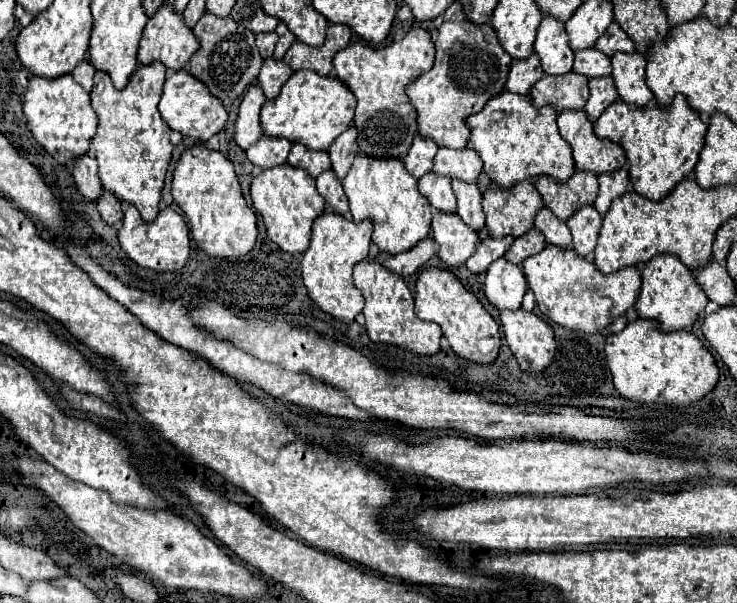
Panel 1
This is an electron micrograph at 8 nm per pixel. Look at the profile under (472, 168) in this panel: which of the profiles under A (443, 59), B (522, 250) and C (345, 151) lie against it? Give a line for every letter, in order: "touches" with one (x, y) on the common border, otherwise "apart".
A: touches (452, 148)
B: apart
C: apart

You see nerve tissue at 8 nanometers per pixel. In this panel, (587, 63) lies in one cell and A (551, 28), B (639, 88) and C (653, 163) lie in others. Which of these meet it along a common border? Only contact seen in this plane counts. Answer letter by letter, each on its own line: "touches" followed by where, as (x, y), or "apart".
A: touches (573, 61)
B: touches (611, 66)
C: apart

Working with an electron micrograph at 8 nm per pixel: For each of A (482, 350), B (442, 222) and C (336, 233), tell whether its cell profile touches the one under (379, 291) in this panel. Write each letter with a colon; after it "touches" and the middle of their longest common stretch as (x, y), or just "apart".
A: touches (424, 320)
B: apart
C: touches (354, 284)

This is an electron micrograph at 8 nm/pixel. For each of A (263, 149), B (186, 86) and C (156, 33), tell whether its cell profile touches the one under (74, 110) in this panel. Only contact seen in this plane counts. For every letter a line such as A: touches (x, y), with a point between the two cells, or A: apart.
A: apart
B: apart
C: apart

